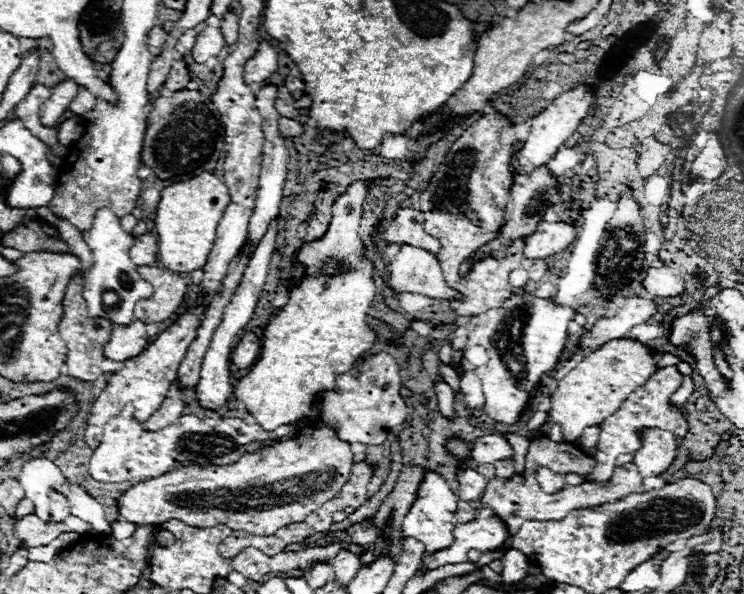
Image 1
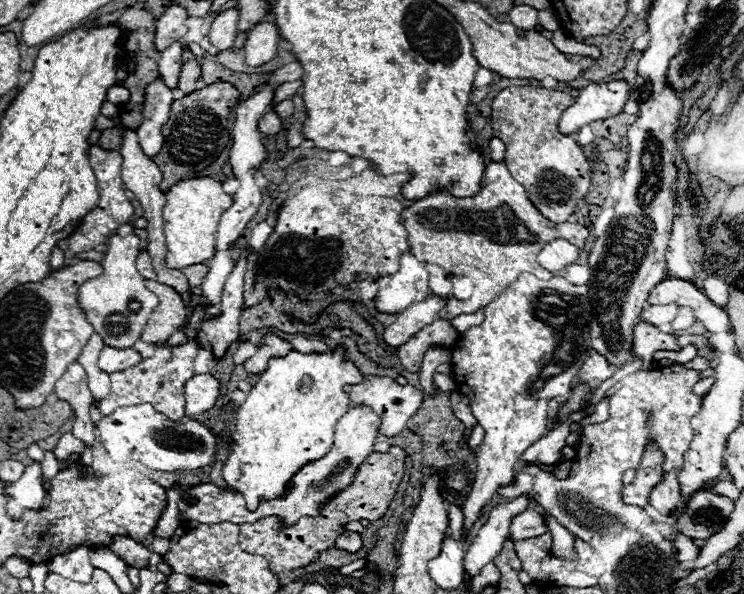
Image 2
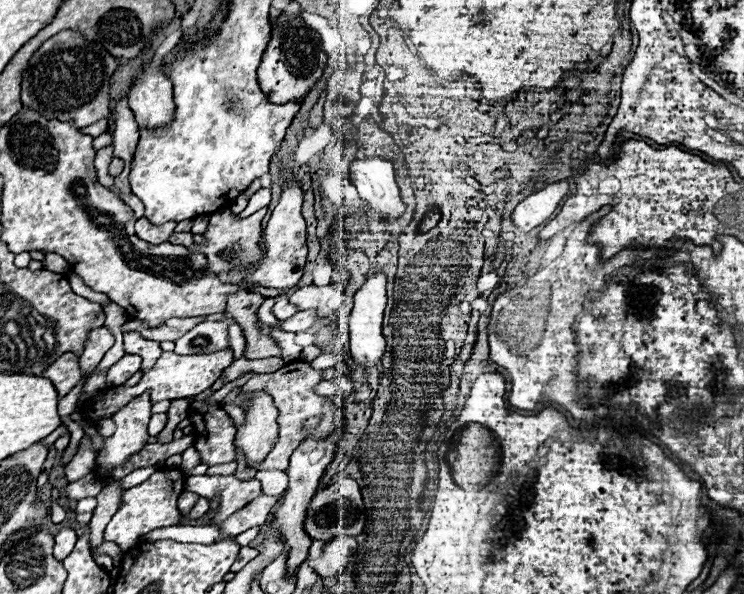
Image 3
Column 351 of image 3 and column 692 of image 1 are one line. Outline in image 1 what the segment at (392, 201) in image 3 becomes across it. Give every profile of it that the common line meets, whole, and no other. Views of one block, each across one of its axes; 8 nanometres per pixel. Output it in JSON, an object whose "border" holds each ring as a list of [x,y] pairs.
{"border":[[[710,140],[692,164],[692,178],[696,176],[704,176],[706,180],[718,178],[726,170],[726,166],[728,166],[728,160],[722,144],[716,140]]]}

